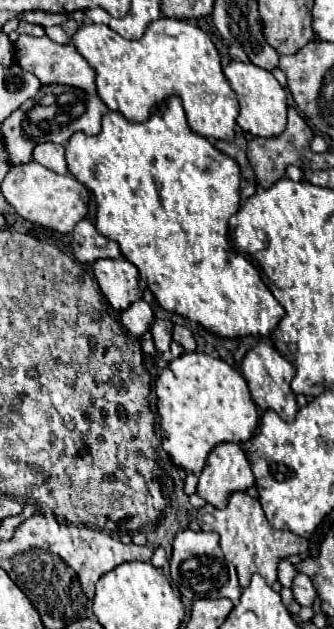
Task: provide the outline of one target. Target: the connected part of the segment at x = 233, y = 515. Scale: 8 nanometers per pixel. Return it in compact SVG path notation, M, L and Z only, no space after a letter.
M232 493L228 499L228 505L224 509L216 509L212 505L204 505L198 509L198 523L202 531L214 531L220 535L220 547L228 561L234 563L240 579L240 587L250 585L250 577L254 573L260 573L268 585L272 585L278 577L278 563L284 557L290 555L302 555L308 551L308 539L298 537L290 531L274 529L260 507L260 501L256 497L250 497L248 493Z

